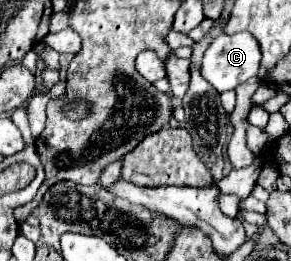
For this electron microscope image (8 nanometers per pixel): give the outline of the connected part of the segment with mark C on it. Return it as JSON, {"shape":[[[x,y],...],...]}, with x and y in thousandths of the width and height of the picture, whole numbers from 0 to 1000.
{"shape":[[[842,123],[808,130],[808,138],[753,130],[698,215],[691,284],[704,307],[718,307],[732,322],[732,337],[746,352],[780,352],[780,345],[808,345],[821,322],[883,291],[890,253],[897,253],[897,184],[883,176],[883,153],[869,138],[856,138]]]}

